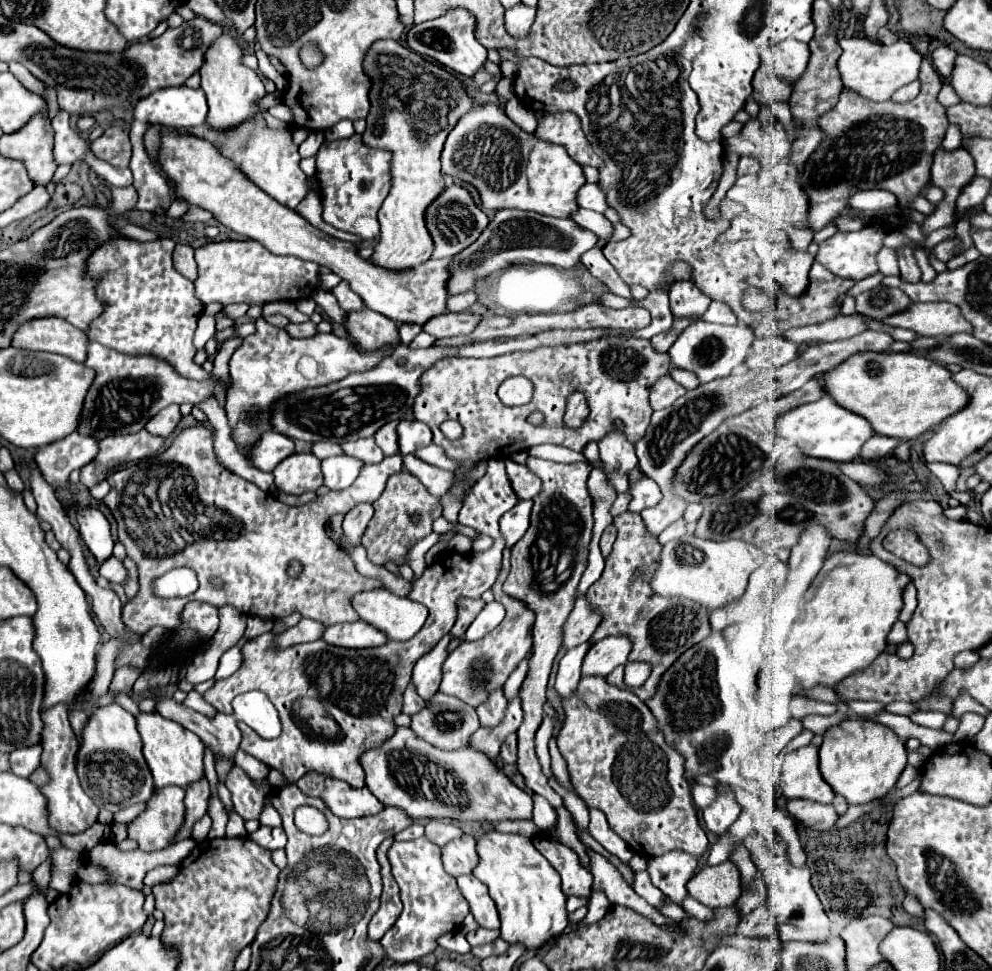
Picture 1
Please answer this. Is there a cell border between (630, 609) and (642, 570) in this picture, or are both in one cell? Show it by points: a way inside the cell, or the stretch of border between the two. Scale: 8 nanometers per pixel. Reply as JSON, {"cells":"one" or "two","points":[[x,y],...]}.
{"cells":"one","points":[[633,590]]}

